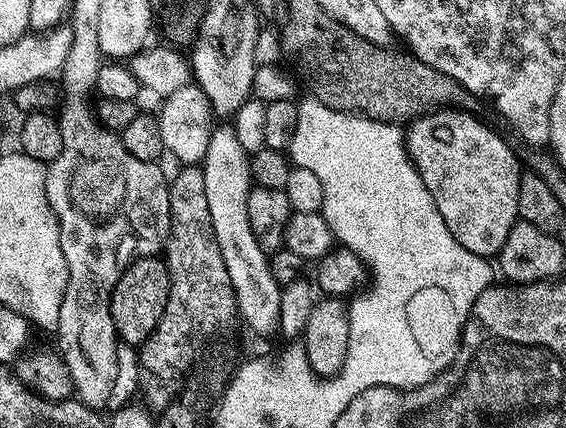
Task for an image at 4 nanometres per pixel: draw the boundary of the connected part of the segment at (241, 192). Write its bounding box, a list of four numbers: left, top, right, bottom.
[201,122,282,337]

